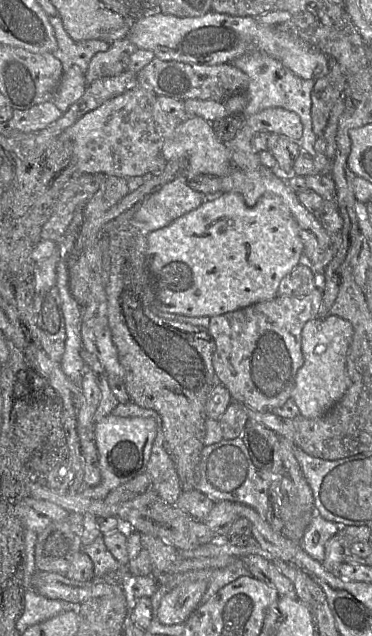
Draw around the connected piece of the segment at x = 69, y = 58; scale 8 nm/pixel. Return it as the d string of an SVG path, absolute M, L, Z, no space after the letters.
M49 16L49 21L54 29L57 40L57 49L52 53L62 65L63 71L71 66L77 65L85 74L92 57L110 48L110 43L103 39L93 39L85 41L73 40L65 31L61 18Z

